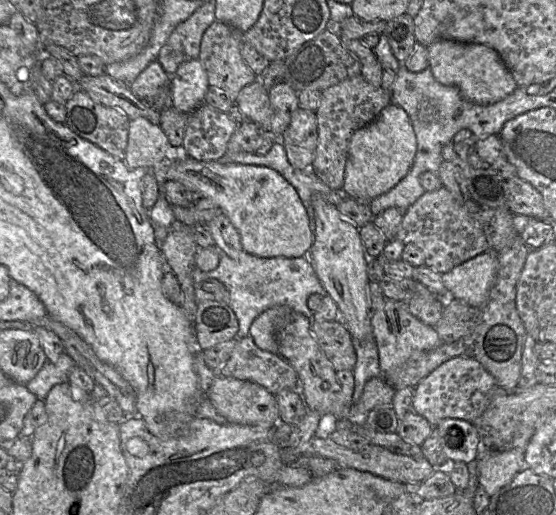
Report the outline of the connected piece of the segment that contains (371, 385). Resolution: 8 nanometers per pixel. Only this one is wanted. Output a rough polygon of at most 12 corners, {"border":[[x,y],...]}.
{"border":[[383,377],[366,382],[350,414],[339,420],[363,424],[374,407],[390,405],[395,389]]}

